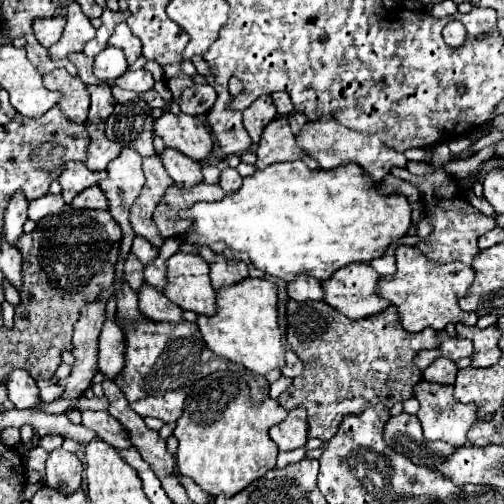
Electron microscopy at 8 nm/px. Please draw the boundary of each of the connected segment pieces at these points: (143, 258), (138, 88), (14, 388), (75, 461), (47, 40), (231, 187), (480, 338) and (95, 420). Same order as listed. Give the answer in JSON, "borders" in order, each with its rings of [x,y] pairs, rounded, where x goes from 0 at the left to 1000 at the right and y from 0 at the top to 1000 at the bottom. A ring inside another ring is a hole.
{"borders":[[[[270,468],[266,472],[266,484],[262,484],[262,500],[278,512],[278,520],[290,528],[298,524],[310,508],[313,508],[313,492],[306,484],[298,484],[294,476],[286,476],[282,468]]],[[[254,139],[226,163],[230,171],[262,183],[290,183],[306,171],[306,155],[294,139]]],[[[28,734],[16,746],[12,770],[16,770],[16,790],[24,794],[24,802],[36,813],[67,810],[67,806],[83,802],[79,774],[75,774],[71,758],[63,754],[63,746],[52,746],[52,738],[44,738],[44,734]]],[[[123,889],[99,897],[91,913],[91,948],[87,948],[87,960],[95,968],[107,968],[139,984],[143,976],[163,972],[163,944],[167,921],[151,901],[131,897]]],[[[103,34],[99,40],[71,40],[67,44],[67,71],[87,95],[99,95],[107,83],[119,79],[123,56],[129,54],[129,34]]],[[[448,333],[440,341],[440,353],[437,353],[437,369],[448,385],[460,385],[468,381],[476,369],[480,369],[480,349],[468,341],[468,333]]],[[[913,647],[905,651],[905,667],[937,675],[940,702],[933,710],[937,710],[940,730],[964,730],[992,714],[992,694],[988,694],[992,659],[984,647],[968,647],[960,655],[944,647]]],[[[163,817],[163,841],[171,849],[183,849],[206,877],[214,877],[226,889],[262,889],[254,865],[246,861],[238,837],[230,829],[222,829],[214,817]]]]}

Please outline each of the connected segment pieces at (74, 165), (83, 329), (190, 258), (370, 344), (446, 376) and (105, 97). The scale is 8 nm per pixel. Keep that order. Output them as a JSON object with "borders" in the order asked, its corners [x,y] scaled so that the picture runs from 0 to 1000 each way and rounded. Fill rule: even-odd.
{"borders":[[[[135,321],[115,349],[115,361],[123,365],[123,389],[127,401],[139,405],[151,385],[159,385],[167,373],[194,365],[198,353],[206,353],[210,341],[179,341],[167,321]]],[[[202,595],[175,599],[159,615],[143,667],[143,702],[151,718],[143,726],[143,742],[131,754],[115,754],[115,762],[127,770],[123,790],[159,790],[183,762],[183,750],[194,738],[194,667],[206,635],[210,599]]],[[[349,500],[329,528],[333,560],[325,583],[361,615],[421,627],[429,619],[429,579],[417,563],[413,520],[389,504]]],[[[571,595],[567,603],[567,679],[575,690],[587,698],[587,706],[599,714],[603,738],[579,754],[579,766],[571,766],[556,782],[556,802],[567,813],[603,806],[611,817],[611,869],[635,869],[643,877],[655,873],[671,857],[671,845],[679,829],[687,825],[714,825],[730,806],[762,802],[766,810],[778,810],[786,798],[806,798],[810,790],[821,790],[821,766],[837,754],[837,734],[821,726],[821,706],[837,690],[869,690],[873,675],[869,663],[853,651],[837,659],[806,659],[790,635],[786,611],[770,607],[766,615],[730,627],[730,631],[710,631],[694,635],[683,623],[667,619],[659,607],[647,599],[587,599]]],[[[869,710],[853,730],[845,730],[841,746],[849,758],[865,758],[865,762],[901,762],[905,754],[905,722],[897,714],[885,710]]],[[[179,167],[175,183],[183,190],[183,210],[179,210],[179,226],[175,238],[183,246],[194,246],[202,238],[210,238],[226,210],[222,210],[222,183],[218,183],[218,167]]]]}

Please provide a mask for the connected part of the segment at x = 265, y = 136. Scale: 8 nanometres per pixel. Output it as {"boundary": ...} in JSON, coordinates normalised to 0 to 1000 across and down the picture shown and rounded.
{"boundary":[[[567,230],[544,234],[532,246],[532,254],[520,262],[520,278],[512,286],[508,310],[512,310],[508,317],[512,337],[524,337],[528,329],[548,321],[579,321],[579,317],[599,317],[615,337],[631,333],[631,321],[607,310],[599,294],[591,294]]]}

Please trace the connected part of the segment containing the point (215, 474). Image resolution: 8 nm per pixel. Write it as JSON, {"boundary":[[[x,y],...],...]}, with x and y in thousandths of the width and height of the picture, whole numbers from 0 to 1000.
{"boundary":[[[452,734],[425,738],[385,762],[365,798],[365,821],[349,837],[353,933],[417,984],[464,984],[548,929],[552,889],[536,873],[532,853],[567,833],[567,825],[571,817],[540,790],[504,802],[484,750]]]}

